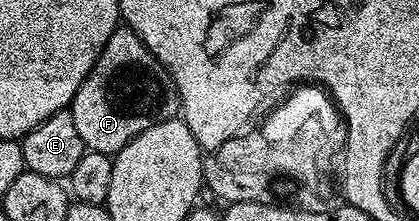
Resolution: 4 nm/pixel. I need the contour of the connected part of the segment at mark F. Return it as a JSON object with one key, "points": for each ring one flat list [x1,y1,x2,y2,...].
{"points":[[121,25,114,33,110,33,110,41,106,41,86,81,82,81,78,93,72,99,70,110,74,117,74,126,78,128,78,137,82,137,85,148,115,156,131,139,138,137,138,133,150,129,150,125,177,118,180,115,180,94,170,73,161,65,158,57,154,57,154,53,146,49,135,31,131,31,127,25]]}

